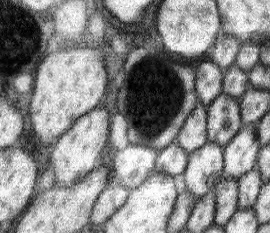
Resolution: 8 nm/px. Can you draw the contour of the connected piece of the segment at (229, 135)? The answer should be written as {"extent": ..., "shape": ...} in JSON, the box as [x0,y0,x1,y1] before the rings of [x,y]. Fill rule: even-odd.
{"extent":[209,94,245,147],"shape":[[[222,94],[209,107],[211,140],[227,147],[245,127],[242,97]]]}

